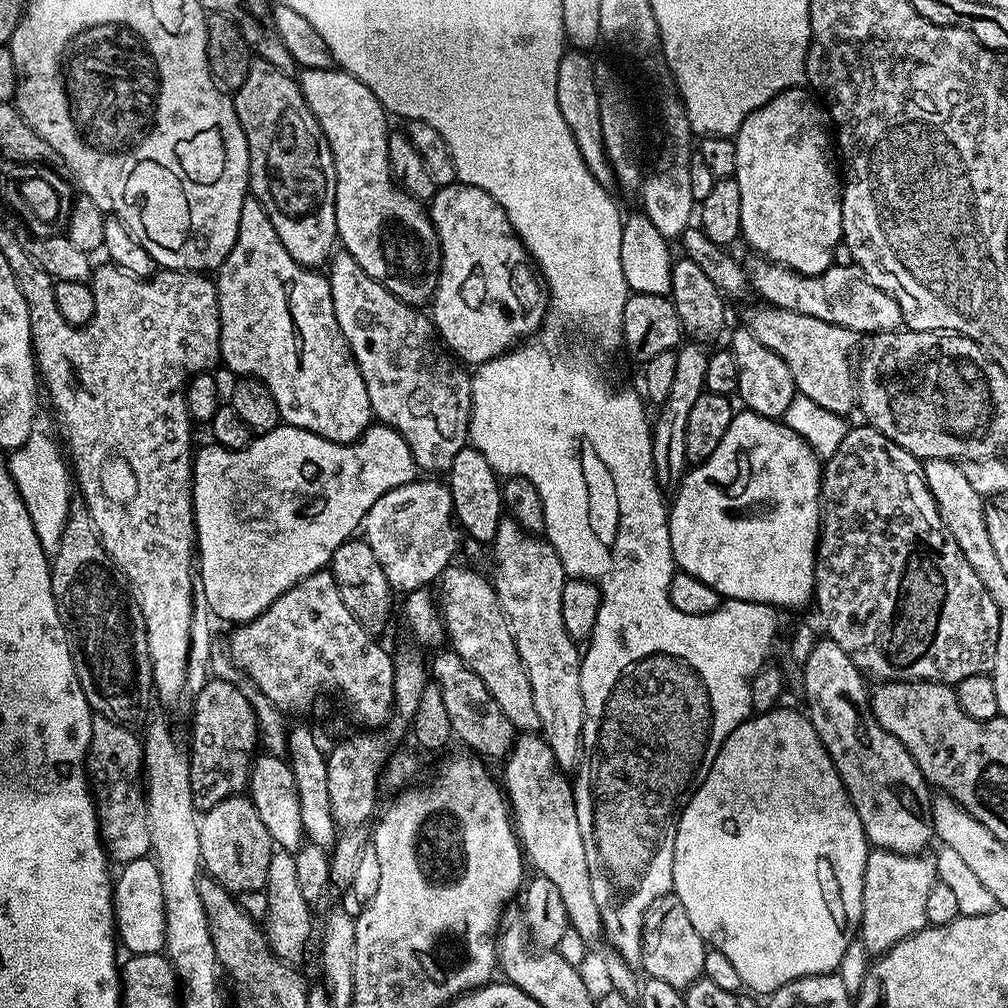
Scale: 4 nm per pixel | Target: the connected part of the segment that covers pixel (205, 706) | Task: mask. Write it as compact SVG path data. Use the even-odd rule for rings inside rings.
M210 678L202 690L194 693L192 704L192 752L188 756L190 770L190 790L192 800L201 813L209 812L218 802L227 796L243 793L248 786L248 776L252 773L252 761L258 752L260 740L259 726L256 724L255 712L247 700L243 687L230 681Z

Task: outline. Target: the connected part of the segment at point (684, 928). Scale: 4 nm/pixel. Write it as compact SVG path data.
M675 894L658 898L650 906L650 910L646 910L639 967L644 968L643 975L647 979L658 978L670 986L686 990L695 980L703 977L708 951L698 930L694 930L694 926L690 923L686 906L682 906L682 902Z

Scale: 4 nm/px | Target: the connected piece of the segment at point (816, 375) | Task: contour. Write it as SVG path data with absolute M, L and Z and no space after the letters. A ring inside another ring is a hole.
M756 302L753 308L746 309L742 324L750 330L750 334L754 334L754 338L758 338L758 342L762 342L762 346L774 350L774 354L778 354L778 358L782 358L782 362L790 366L797 393L805 395L818 406L832 412L848 414L851 408L857 407L858 389L854 375L854 356L852 360L852 351L855 350L858 340L857 333L837 324L822 322L822 318L810 318L810 314L798 314L794 310L776 308L767 302Z

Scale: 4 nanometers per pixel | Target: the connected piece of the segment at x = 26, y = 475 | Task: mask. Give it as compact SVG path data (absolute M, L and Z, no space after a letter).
M34 430L22 446L11 449L7 462L14 486L22 502L26 502L26 514L30 514L30 522L34 522L38 542L42 542L45 552L54 554L58 550L58 542L62 542L62 530L66 530L74 499L74 480L61 445L59 448L46 433Z

